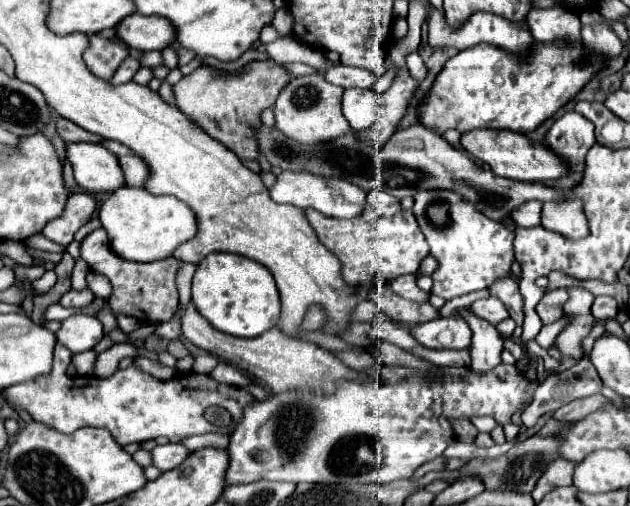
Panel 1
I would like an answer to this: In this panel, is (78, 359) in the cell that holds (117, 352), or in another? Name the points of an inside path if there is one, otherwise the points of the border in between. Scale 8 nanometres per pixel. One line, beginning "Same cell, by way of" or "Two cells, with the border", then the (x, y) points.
Two cells, with the border (93, 375), (98, 354)

